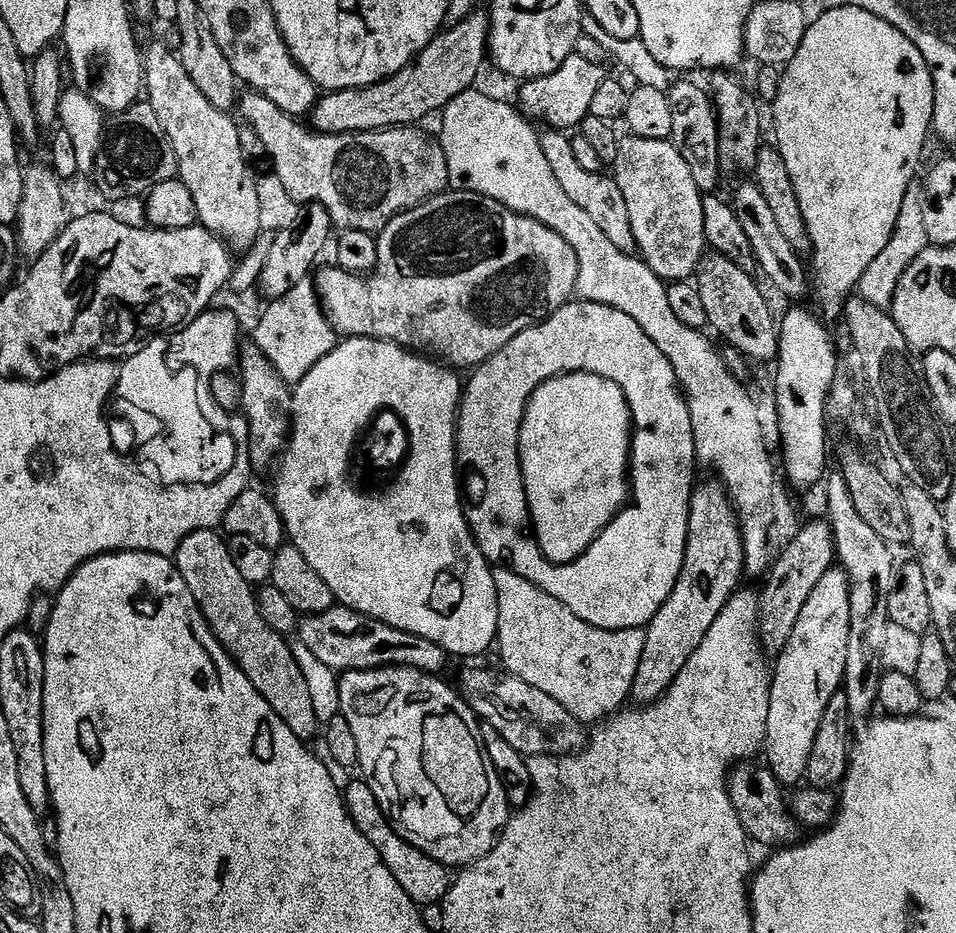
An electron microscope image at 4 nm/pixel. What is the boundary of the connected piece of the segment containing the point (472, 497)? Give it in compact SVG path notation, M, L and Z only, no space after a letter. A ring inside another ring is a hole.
M576 298L569 303L563 304L553 316L547 316L539 324L535 324L534 327L522 330L522 334L518 334L509 344L502 346L502 350L495 352L489 360L485 360L471 373L471 376L472 381L469 384L467 381L460 401L460 415L456 425L456 458L459 471L462 473L462 496L466 501L468 525L472 527L472 535L475 536L478 546L488 563L493 566L509 568L511 572L517 572L522 578L534 582L534 586L538 586L542 590L546 590L546 594L558 598L558 602L562 602L562 606L574 610L574 614L578 614L578 618L582 618L582 622L590 622L590 626L598 626L602 630L647 629L653 618L658 614L658 610L662 610L664 603L672 597L672 591L680 577L680 571L684 565L686 546L688 545L688 523L690 522L692 493L698 487L698 479L696 480L698 457L695 450L694 426L691 425L690 410L688 409L688 398L685 396L680 383L676 381L676 371L672 363L666 358L666 354L662 354L662 350L658 350L658 346L650 338L650 334L646 334L646 330L642 330L642 326L638 326L638 322L634 322L634 318L630 318L630 314L626 314L614 306L606 306L598 302ZM568 372L589 372L590 374L598 374L602 378L610 378L626 394L628 404L632 407L632 422L634 425L634 447L630 457L630 496L632 501L630 506L625 506L608 523L606 530L602 530L602 534L598 539L577 560L569 564L555 564L542 554L540 543L537 542L534 535L532 516L528 513L528 499L526 498L522 466L520 465L520 427L524 421L524 412L528 408L528 403L534 394L534 390L538 390L538 386L542 386L547 380L552 380L555 376L565 376Z

